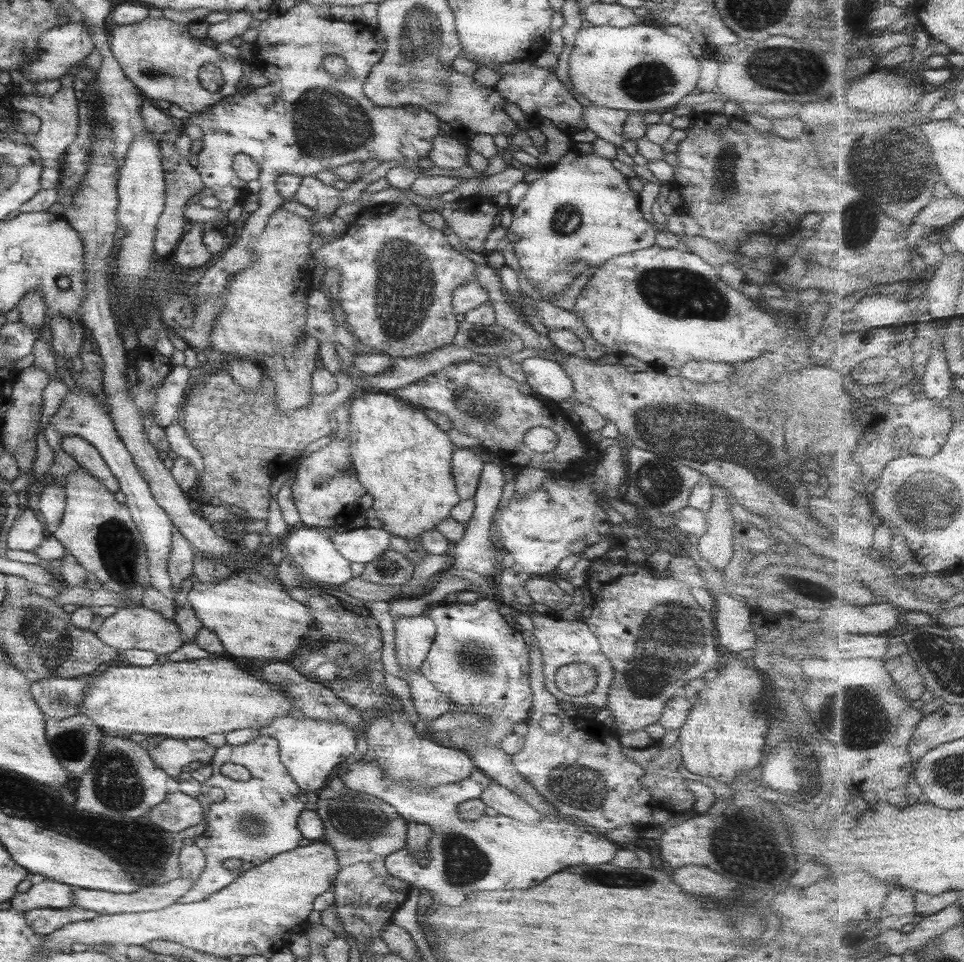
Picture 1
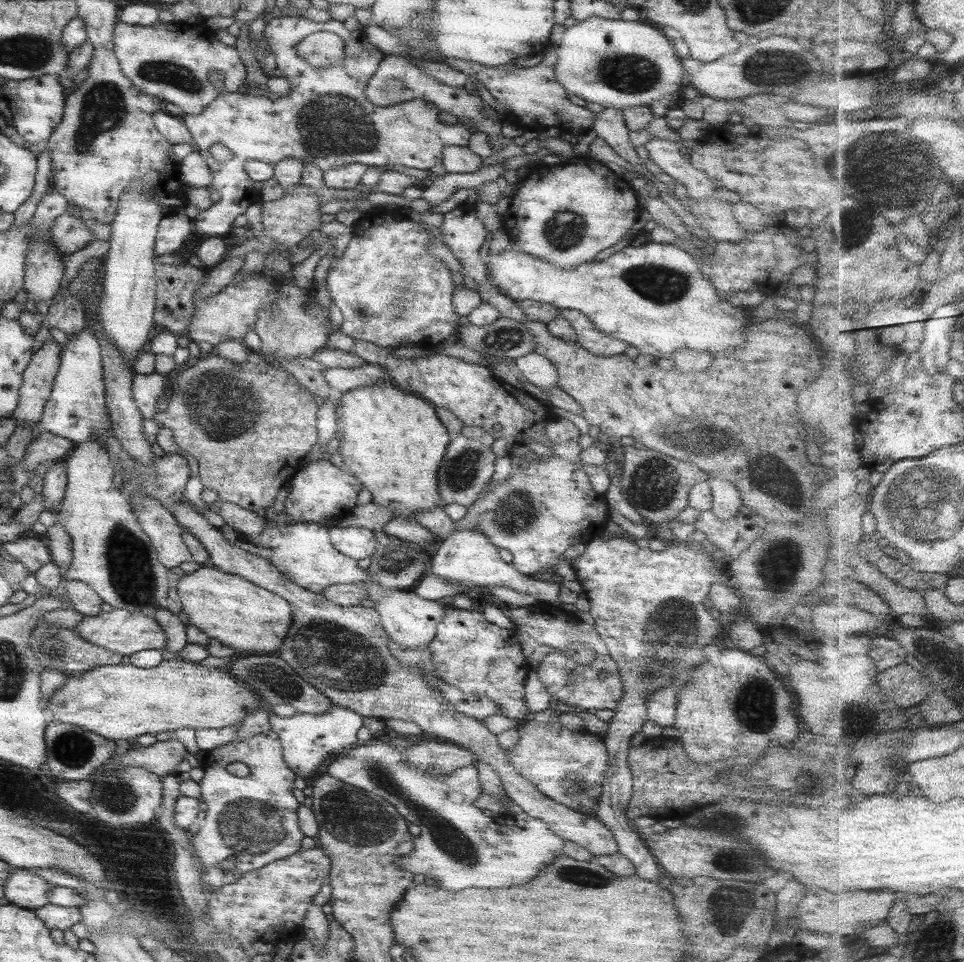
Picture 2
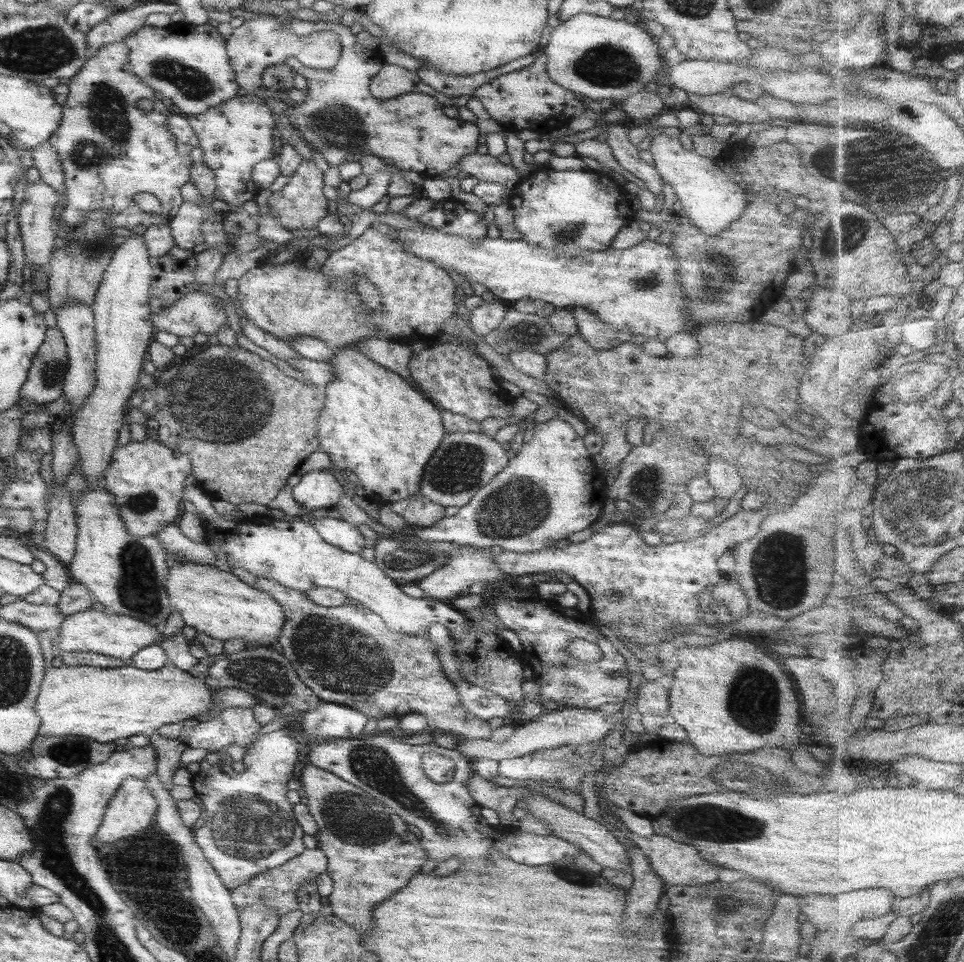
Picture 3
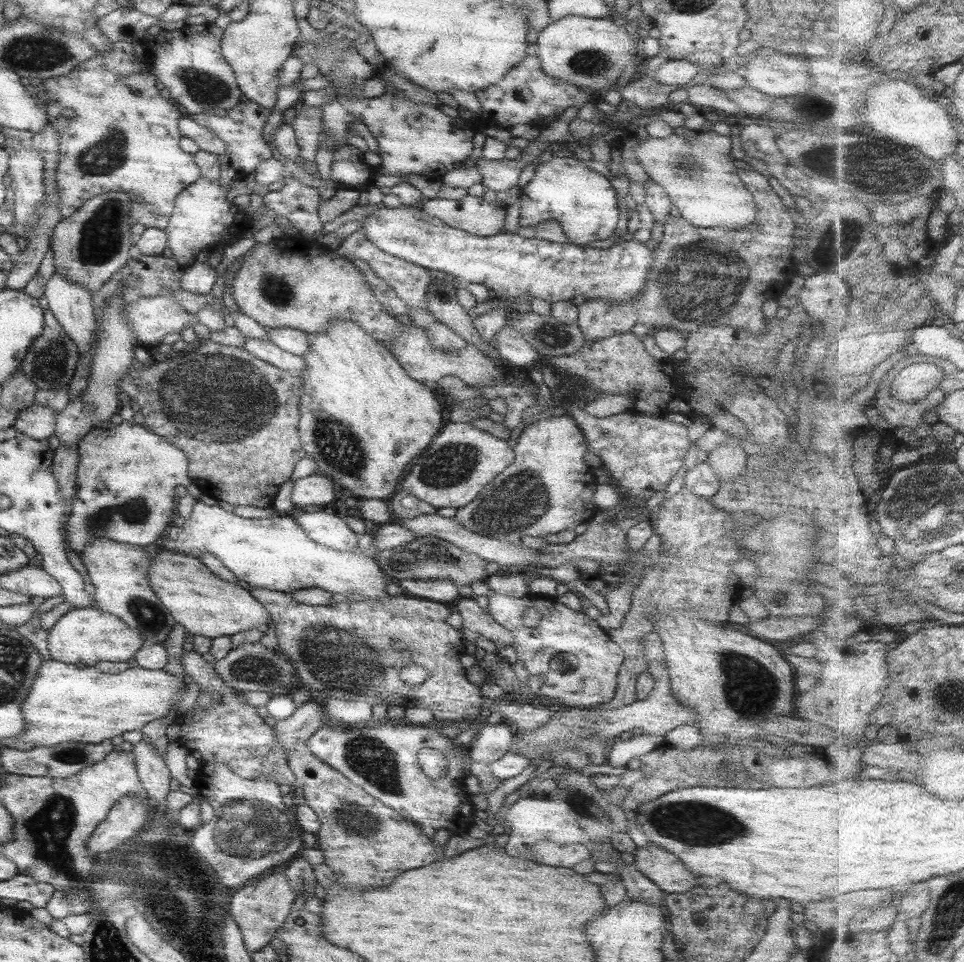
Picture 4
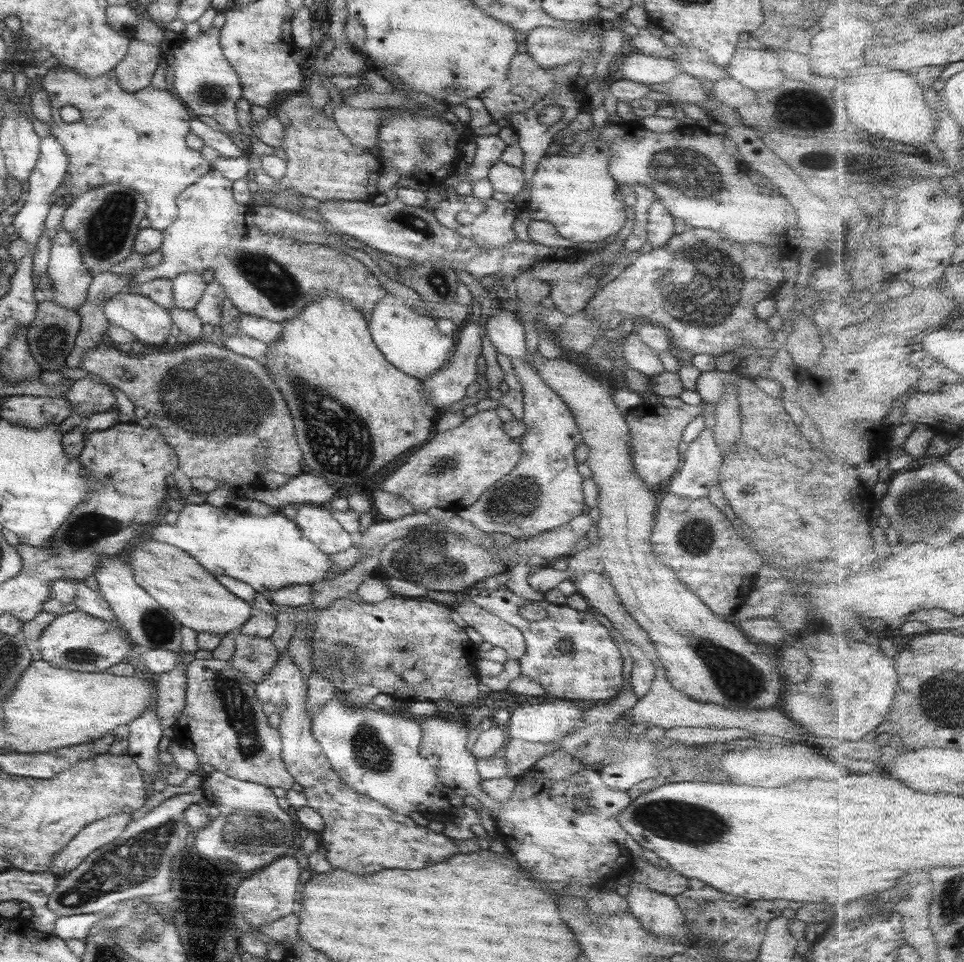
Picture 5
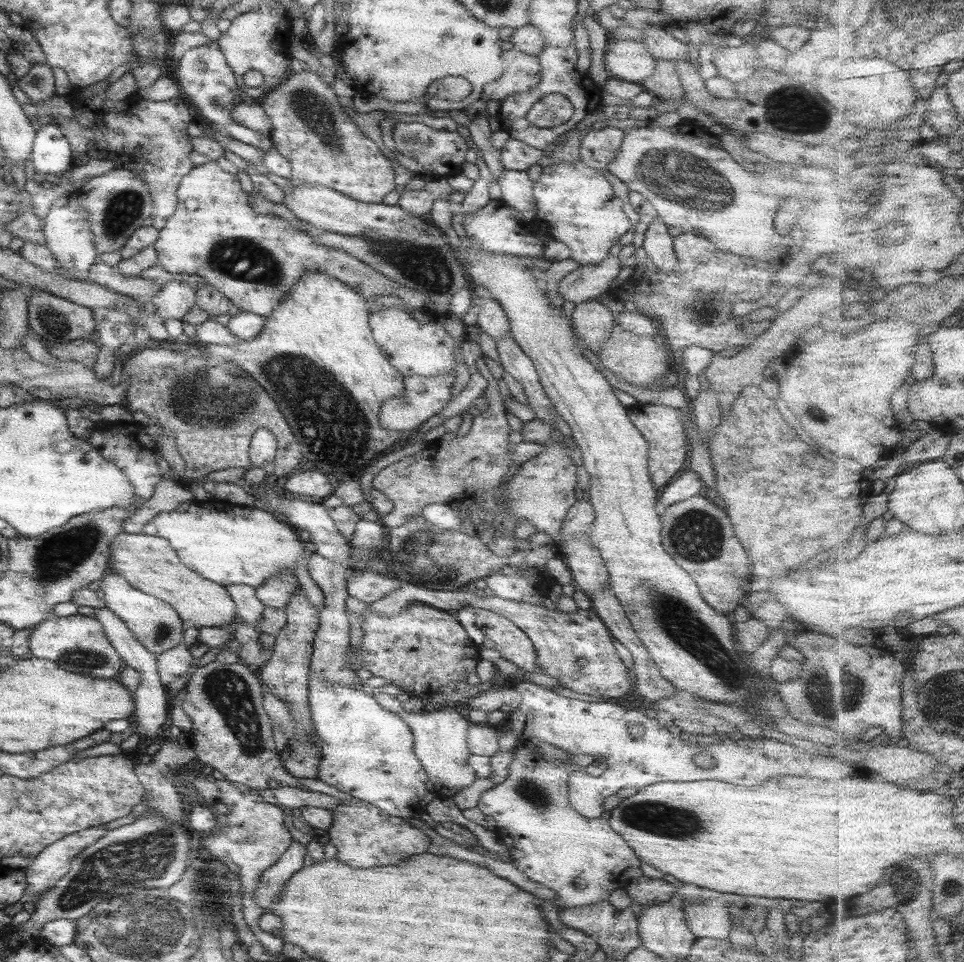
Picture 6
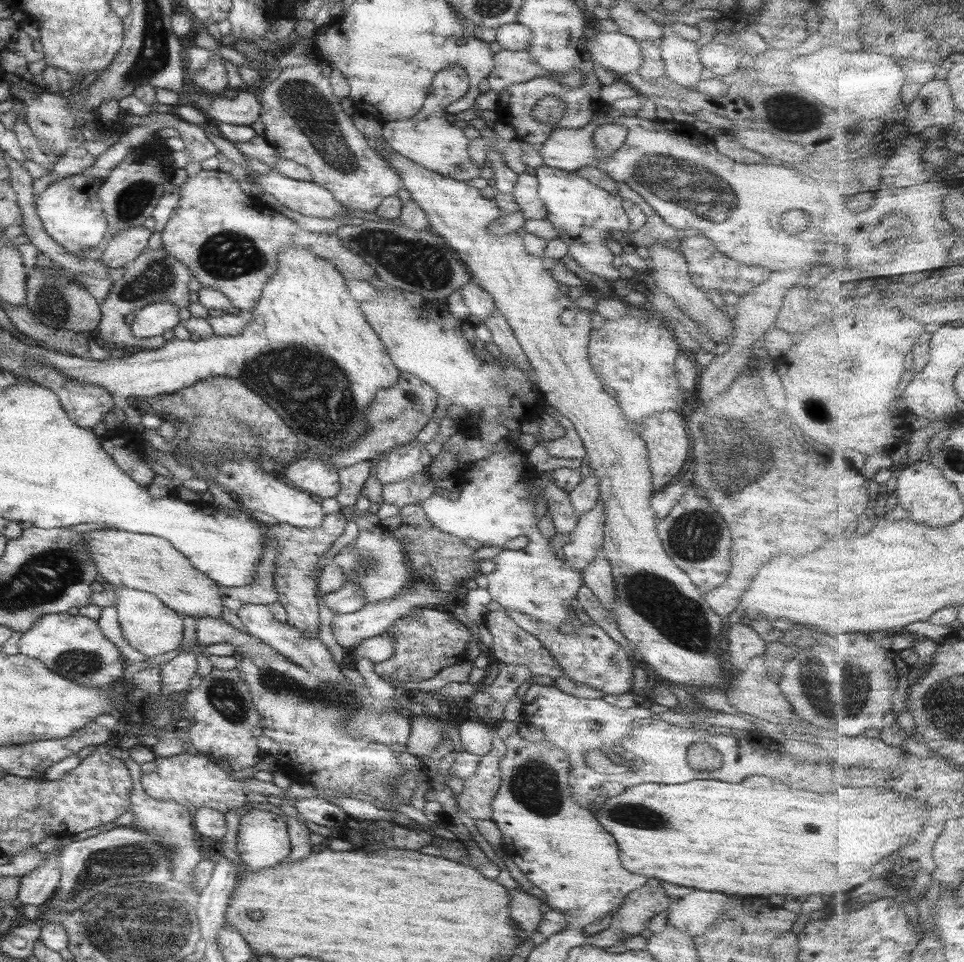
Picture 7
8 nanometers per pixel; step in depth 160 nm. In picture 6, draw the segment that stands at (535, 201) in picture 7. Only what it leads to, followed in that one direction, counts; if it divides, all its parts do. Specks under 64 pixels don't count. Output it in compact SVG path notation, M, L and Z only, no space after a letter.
M503 170L496 183L501 191L500 200L516 211L524 221L532 223L535 205L532 199L532 184L525 171Z

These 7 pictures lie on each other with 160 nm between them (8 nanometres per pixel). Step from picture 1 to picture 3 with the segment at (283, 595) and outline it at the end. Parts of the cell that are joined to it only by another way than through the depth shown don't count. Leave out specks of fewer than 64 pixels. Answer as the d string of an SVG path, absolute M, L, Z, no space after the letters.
M181 563L167 568L165 592L170 608L181 614L187 626L222 642L241 638L245 643L259 643L258 647L273 647L285 621L279 604L271 596L212 566Z

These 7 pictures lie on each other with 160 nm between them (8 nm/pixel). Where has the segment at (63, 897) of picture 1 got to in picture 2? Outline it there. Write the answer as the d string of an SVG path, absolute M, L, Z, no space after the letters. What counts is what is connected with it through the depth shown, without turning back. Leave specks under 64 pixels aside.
M14 869L4 882L3 890L5 900L12 905L34 910L48 903L47 895L52 887L33 870Z

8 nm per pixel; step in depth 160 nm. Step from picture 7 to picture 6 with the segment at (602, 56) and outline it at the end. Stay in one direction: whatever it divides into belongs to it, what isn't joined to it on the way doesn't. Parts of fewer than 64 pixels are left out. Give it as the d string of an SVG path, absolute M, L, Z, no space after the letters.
M609 40L603 55L607 78L620 79L629 83L639 83L654 71L655 59L647 52L643 42L633 40Z

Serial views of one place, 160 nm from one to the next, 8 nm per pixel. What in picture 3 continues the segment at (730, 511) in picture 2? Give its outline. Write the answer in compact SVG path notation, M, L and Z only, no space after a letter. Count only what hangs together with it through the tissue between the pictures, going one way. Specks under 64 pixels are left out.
M708 457L704 467L706 472L704 477L713 489L713 497L728 502L741 486L740 476L735 467L720 458Z

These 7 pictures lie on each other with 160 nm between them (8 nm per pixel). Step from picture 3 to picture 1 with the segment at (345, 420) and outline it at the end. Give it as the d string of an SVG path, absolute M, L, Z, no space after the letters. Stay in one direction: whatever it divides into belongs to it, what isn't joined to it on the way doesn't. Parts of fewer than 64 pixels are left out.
M384 392L383 394L358 393L348 403L350 433L347 452L355 469L359 484L371 496L372 516L382 522L383 528L393 536L413 540L420 544L420 534L433 530L450 515L450 510L460 501L451 476L450 464L453 443L447 433L423 413L421 408Z

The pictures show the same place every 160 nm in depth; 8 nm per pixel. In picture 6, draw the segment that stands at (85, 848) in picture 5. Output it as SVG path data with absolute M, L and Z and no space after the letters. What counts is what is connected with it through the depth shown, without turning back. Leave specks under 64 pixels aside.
M104 825L81 829L43 848L24 869L26 889L20 901L37 900L37 896L55 885L69 870L74 856L79 855L87 846L97 843L106 831Z

